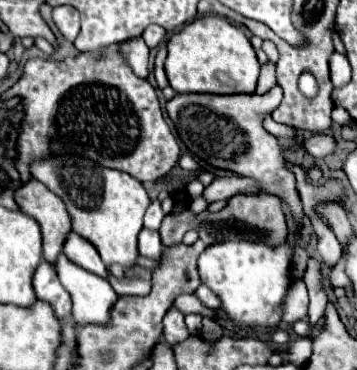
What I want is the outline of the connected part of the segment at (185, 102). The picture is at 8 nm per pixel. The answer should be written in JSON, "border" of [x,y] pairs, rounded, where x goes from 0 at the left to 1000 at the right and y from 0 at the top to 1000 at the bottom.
{"border":[[[773,230],[739,257],[487,257],[465,278],[471,316],[493,338],[510,386],[566,435],[717,484],[756,527],[790,532],[824,511],[824,473],[796,451],[796,403],[779,376],[734,343],[734,316],[790,273],[790,235]]]}

